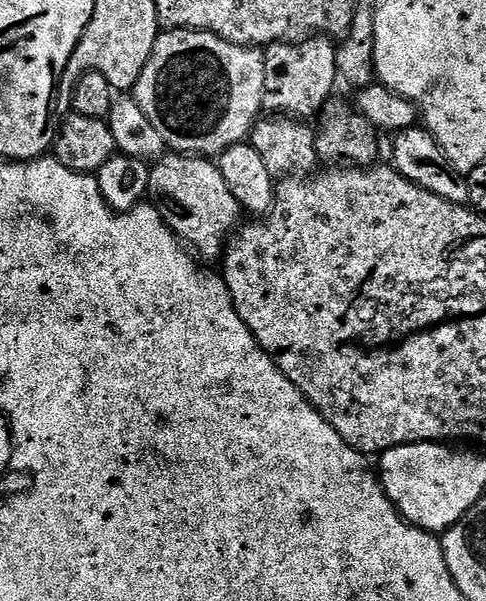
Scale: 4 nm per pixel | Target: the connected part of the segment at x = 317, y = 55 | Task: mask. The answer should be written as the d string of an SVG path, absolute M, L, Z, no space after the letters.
M327 36L308 38L305 42L295 44L278 42L267 47L264 56L266 84L263 109L276 116L297 120L315 119L333 97L332 89L338 85L337 47L337 43Z

